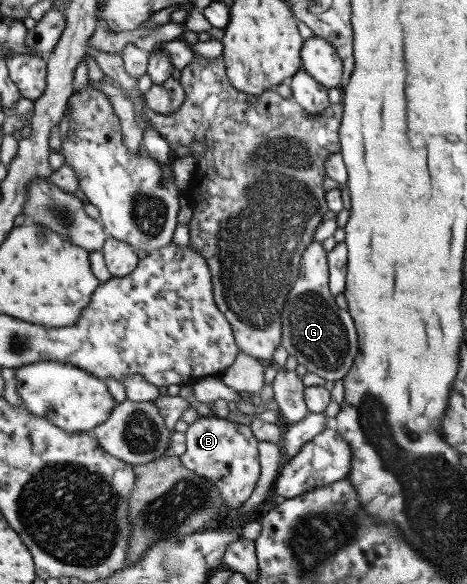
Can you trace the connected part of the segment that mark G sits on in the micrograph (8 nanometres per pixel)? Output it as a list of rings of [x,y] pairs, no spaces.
[[[314,240],[303,253],[301,272],[290,293],[288,304],[283,311],[283,344],[286,352],[294,356],[298,363],[304,365],[308,372],[322,377],[328,382],[344,380],[355,364],[359,353],[359,330],[349,310],[338,307],[331,292],[331,272],[328,252],[324,245]]]

